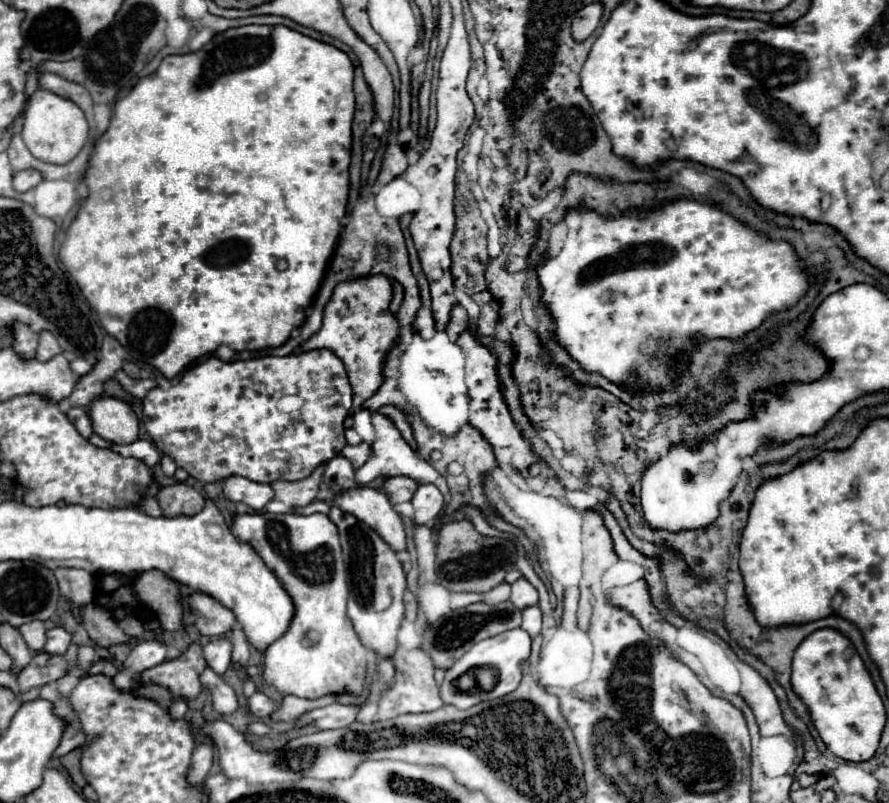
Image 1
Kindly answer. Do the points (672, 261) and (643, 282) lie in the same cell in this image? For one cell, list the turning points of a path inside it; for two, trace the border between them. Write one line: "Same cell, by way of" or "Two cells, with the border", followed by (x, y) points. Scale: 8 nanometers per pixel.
Same cell, by way of (672, 263)

